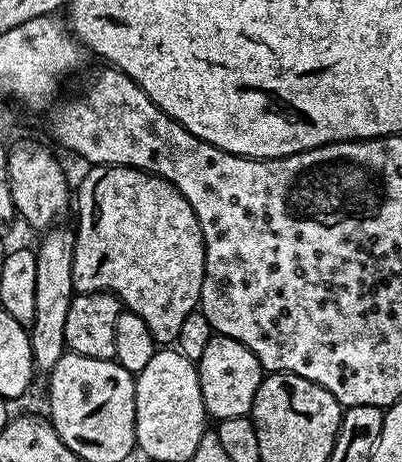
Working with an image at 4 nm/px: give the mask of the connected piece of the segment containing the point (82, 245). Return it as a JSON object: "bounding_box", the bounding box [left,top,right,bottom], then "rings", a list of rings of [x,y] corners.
{"bounding_box":[72,164,206,346],"rings":[[[100,164],[89,169],[90,173],[82,180],[82,185],[76,188],[76,212],[78,208],[78,224],[74,233],[74,257],[72,258],[72,282],[75,293],[84,292],[113,292],[122,302],[123,309],[132,314],[140,314],[144,318],[145,325],[152,332],[155,345],[170,346],[175,343],[180,334],[180,326],[184,323],[184,318],[188,318],[190,312],[199,307],[202,298],[202,283],[206,273],[206,247],[204,238],[200,230],[200,222],[188,206],[184,194],[172,186],[162,176],[154,176],[151,172],[141,172],[138,168],[129,168],[119,164]]]}

